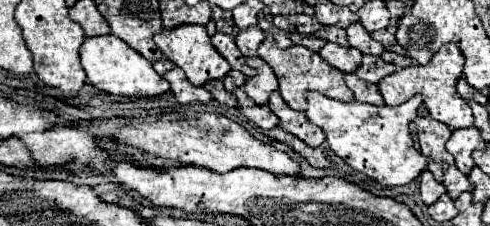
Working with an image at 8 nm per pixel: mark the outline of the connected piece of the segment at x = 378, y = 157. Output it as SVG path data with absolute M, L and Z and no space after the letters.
M308 92L306 116L312 124L320 126L326 134L328 148L336 152L348 166L370 176L382 186L404 186L416 180L424 170L428 160L414 148L410 136L410 122L418 116L422 98L414 96L400 106L370 106L362 102L338 102L320 92Z

